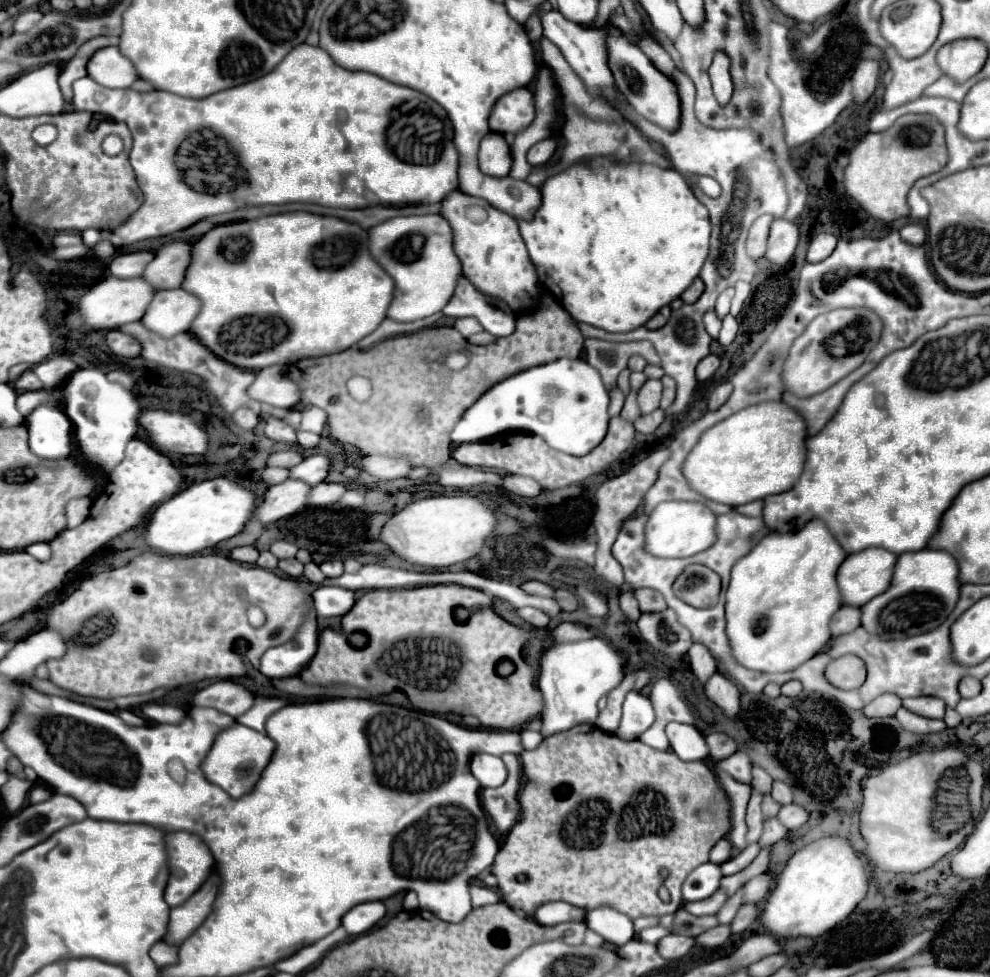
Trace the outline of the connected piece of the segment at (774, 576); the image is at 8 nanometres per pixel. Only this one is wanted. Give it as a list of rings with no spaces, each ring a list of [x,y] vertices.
[[[819,518],[793,534],[765,534],[749,554],[739,558],[731,572],[725,604],[727,636],[735,660],[751,670],[789,672],[815,656],[831,638],[831,616],[843,604],[835,576],[845,558],[847,552],[835,542],[835,536]]]

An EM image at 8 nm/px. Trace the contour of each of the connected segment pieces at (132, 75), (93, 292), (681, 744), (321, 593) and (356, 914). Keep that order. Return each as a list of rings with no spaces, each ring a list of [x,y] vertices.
[[[101,48],[87,64],[89,76],[107,88],[131,88],[139,74],[129,58],[117,48]]]
[[[107,276],[99,284],[95,284],[81,300],[79,300],[79,312],[83,316],[83,322],[93,328],[93,330],[113,330],[119,328],[127,322],[141,320],[147,306],[151,304],[151,298],[155,296],[155,288],[143,280],[143,278],[131,278],[131,280],[121,280],[121,278],[111,278]]]
[[[669,722],[665,732],[671,742],[671,748],[681,760],[705,760],[707,758],[707,742],[695,726]]]
[[[321,586],[313,592],[313,602],[315,602],[315,610],[317,616],[343,616],[351,610],[351,606],[355,604],[353,592],[345,590],[345,588],[327,588]]]
[[[363,902],[363,904],[351,908],[343,916],[341,926],[347,930],[347,934],[359,936],[359,934],[371,930],[383,916],[385,916],[383,902]]]

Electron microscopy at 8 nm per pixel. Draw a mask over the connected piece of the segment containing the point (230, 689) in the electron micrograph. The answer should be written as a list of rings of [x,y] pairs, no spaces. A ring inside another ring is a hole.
[[[221,680],[199,690],[193,696],[191,706],[215,708],[237,720],[241,714],[245,714],[253,706],[253,696],[243,686],[233,684],[229,680]]]

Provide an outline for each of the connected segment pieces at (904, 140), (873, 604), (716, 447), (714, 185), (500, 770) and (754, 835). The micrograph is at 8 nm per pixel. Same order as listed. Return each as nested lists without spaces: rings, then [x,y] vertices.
[[[907,114],[885,132],[869,132],[851,150],[849,160],[851,162],[845,168],[847,196],[859,202],[873,218],[893,222],[901,216],[909,216],[907,194],[911,186],[919,178],[935,174],[947,164],[945,128],[931,114]]]
[[[923,548],[911,554],[899,554],[889,590],[861,606],[861,626],[881,638],[909,638],[935,630],[953,612],[959,600],[959,588],[959,566],[949,552]]]
[[[761,402],[735,412],[709,428],[683,464],[683,474],[693,490],[709,500],[733,508],[791,490],[805,466],[805,418],[785,402]]]
[[[701,176],[701,178],[697,178],[697,184],[699,184],[699,188],[701,188],[701,190],[703,190],[707,196],[717,198],[717,194],[721,192],[719,182],[715,182],[713,178],[705,178],[705,176]]]
[[[477,754],[471,760],[471,772],[483,788],[497,788],[507,780],[507,768],[499,756]]]
[[[753,790],[751,794],[751,800],[749,800],[749,808],[747,808],[747,826],[749,826],[749,832],[747,832],[747,842],[757,842],[759,836],[763,834],[763,812],[761,812],[761,800],[763,796]]]

